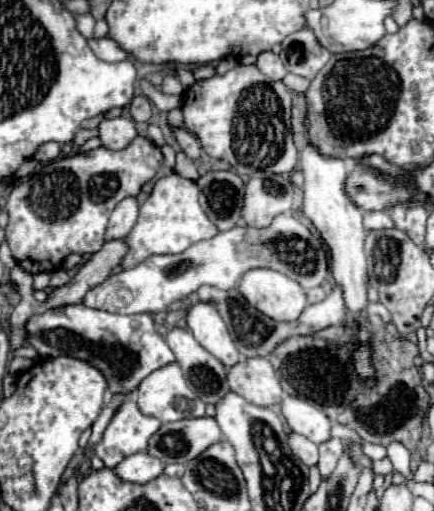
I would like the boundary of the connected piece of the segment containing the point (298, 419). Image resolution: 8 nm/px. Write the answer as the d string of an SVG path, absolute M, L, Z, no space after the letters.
M286 396L282 402L282 414L288 426L292 428L292 432L306 436L314 444L322 444L328 438L332 438L330 418L324 412L316 410L310 402L304 402L302 398Z

